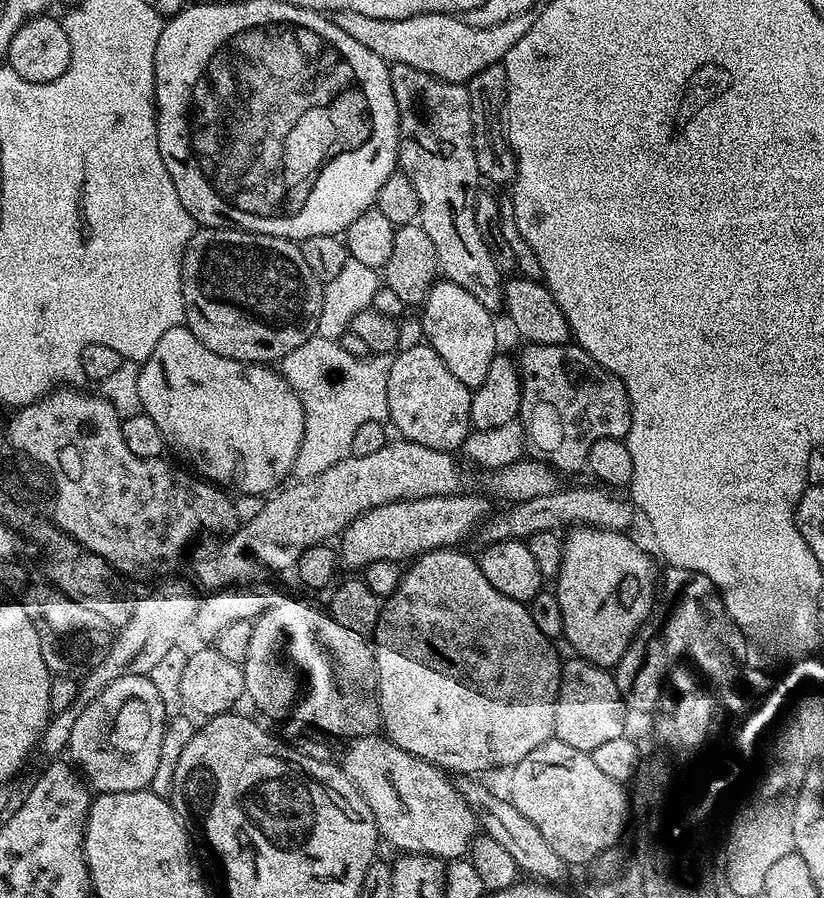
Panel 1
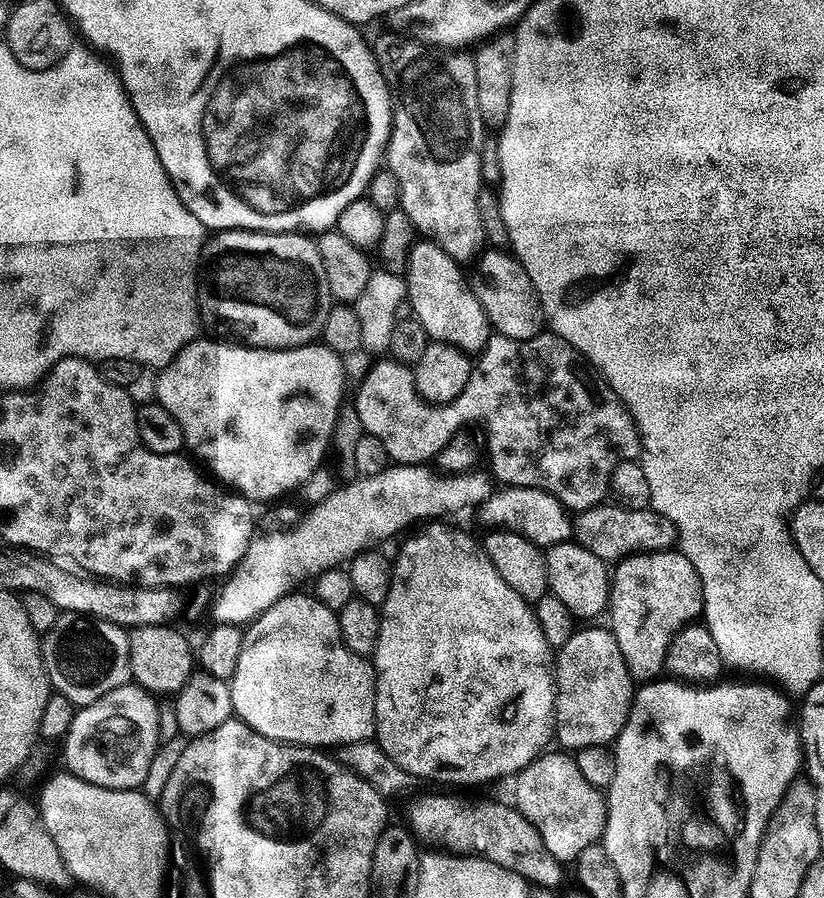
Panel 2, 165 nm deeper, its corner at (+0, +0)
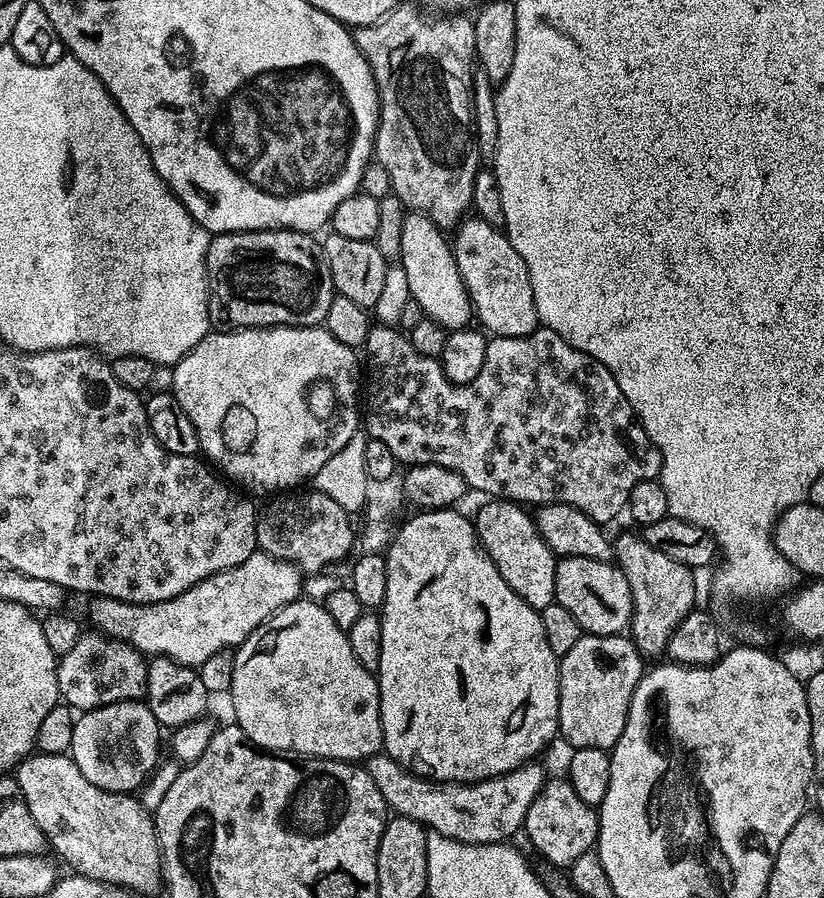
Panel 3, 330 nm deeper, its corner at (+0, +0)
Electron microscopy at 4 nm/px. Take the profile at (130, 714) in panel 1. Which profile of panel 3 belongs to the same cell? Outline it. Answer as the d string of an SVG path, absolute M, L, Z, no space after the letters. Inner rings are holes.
M119 700L116 704L87 709L76 716L70 755L78 770L82 770L94 786L107 792L132 794L147 781L161 759L160 732L162 725L156 721L147 703Z

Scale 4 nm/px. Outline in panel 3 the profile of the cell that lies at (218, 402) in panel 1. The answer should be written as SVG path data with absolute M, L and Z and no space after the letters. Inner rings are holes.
M281 326L279 328L212 330L209 331L203 340L198 342L198 346L194 346L174 365L174 380L171 393L178 398L178 406L182 406L182 410L186 410L190 422L194 422L194 426L198 430L200 452L203 453L229 481L237 480L238 483L245 484L245 486L240 486L243 486L245 489L253 488L256 492L284 494L289 490L299 489L301 487L299 484L302 483L303 480L311 481L313 477L315 477L316 472L322 470L322 466L326 466L329 458L334 458L334 454L338 454L338 450L342 450L342 446L346 446L346 442L350 442L350 438L354 438L354 434L361 431L362 400L361 397L359 400L356 395L358 395L359 392L361 395L362 392L362 364L361 361L360 364L356 361L356 356L357 353L353 351L353 349L342 346L342 342L338 342L338 338L330 335L327 328L323 326L317 326L315 328L289 328L287 326Z

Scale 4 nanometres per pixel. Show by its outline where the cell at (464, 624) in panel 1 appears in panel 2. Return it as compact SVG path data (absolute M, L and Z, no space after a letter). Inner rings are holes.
M428 522L423 525L421 532L413 531L408 541L400 548L396 560L392 564L392 581L390 582L390 594L386 594L386 602L379 605L380 609L380 633L378 634L378 646L374 653L374 671L376 674L376 734L375 741L387 756L396 763L409 777L416 778L421 776L424 780L437 780L437 785L452 786L448 784L488 784L491 780L500 780L503 776L508 778L515 777L516 773L526 767L531 760L536 759L553 743L554 725L556 723L556 674L554 671L554 649L546 642L546 637L542 634L542 626L538 626L538 618L534 611L533 605L529 601L524 600L518 594L514 594L514 590L510 590L510 586L506 586L506 582L502 582L498 570L494 570L494 566L490 562L490 558L484 553L483 547L472 536L467 536L464 532L459 532L456 528L444 524L448 522Z

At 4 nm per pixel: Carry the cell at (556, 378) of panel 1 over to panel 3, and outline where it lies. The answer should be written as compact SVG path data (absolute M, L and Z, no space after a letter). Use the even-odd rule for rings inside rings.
M377 323L370 330L370 334L366 338L362 349L363 355L368 355L368 364L366 360L366 432L371 439L386 442L386 447L394 454L394 458L401 465L411 466L413 464L437 464L445 467L448 471L456 471L465 480L467 487L474 493L485 492L485 497L499 498L501 500L515 500L521 506L539 506L542 504L569 504L578 510L582 510L582 514L586 514L596 524L608 526L608 523L615 518L619 512L623 513L628 507L628 499L630 498L630 490L634 490L634 486L638 486L638 482L646 482L647 480L655 480L660 475L660 467L662 466L662 454L660 446L652 441L651 436L646 434L646 430L640 425L636 419L634 410L630 406L630 402L626 402L626 398L622 394L622 390L618 390L618 382L614 382L614 374L610 374L610 370L606 370L606 366L602 366L602 362L598 362L594 358L590 358L590 354L582 354L582 350L574 350L574 346L570 346L570 342L566 342L562 338L558 338L558 334L554 334L554 330L540 326L535 332L531 332L529 336L492 336L486 346L486 362L482 362L482 370L478 374L478 378L474 378L474 382L469 384L451 384L444 373L444 367L440 365L439 359L434 356L423 356L418 354L418 350L414 350L414 346L408 341L407 335L403 331L397 330L395 327Z

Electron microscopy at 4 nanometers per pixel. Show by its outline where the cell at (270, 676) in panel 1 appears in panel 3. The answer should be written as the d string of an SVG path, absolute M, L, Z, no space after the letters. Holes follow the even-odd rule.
M301 598L279 608L269 620L262 622L242 641L234 652L234 682L230 693L232 712L235 723L248 735L248 739L261 750L277 754L292 753L301 758L315 758L317 760L346 760L349 762L364 762L367 756L378 753L384 746L382 722L380 721L380 682L379 679L358 658L354 658L354 650L350 650L350 642L345 629L334 623L334 618L326 614L323 603L307 598Z

